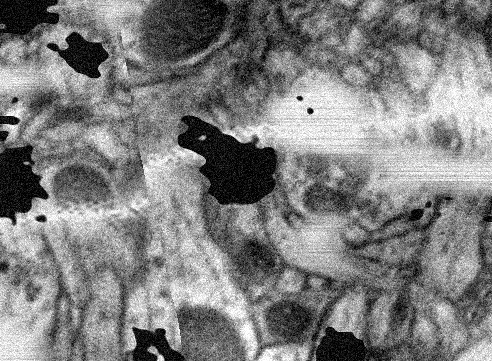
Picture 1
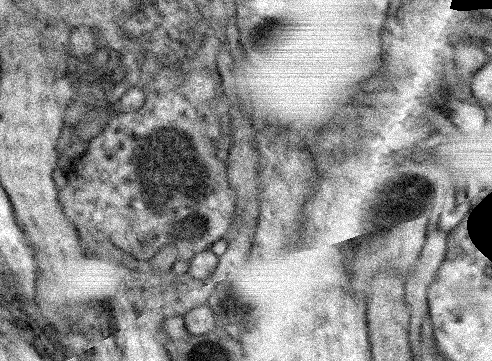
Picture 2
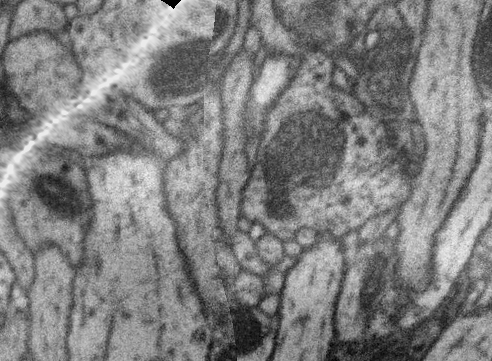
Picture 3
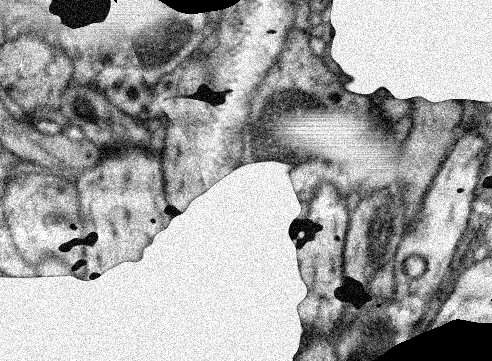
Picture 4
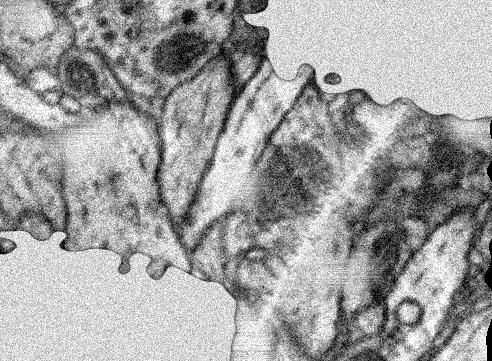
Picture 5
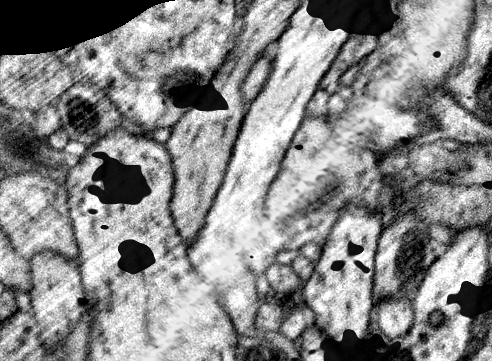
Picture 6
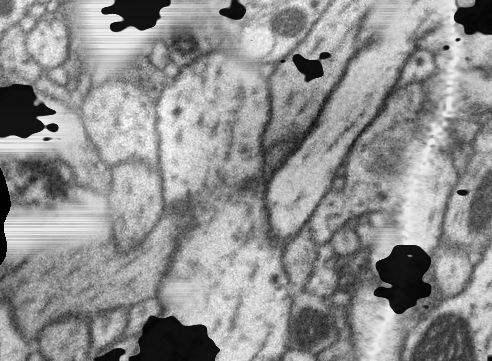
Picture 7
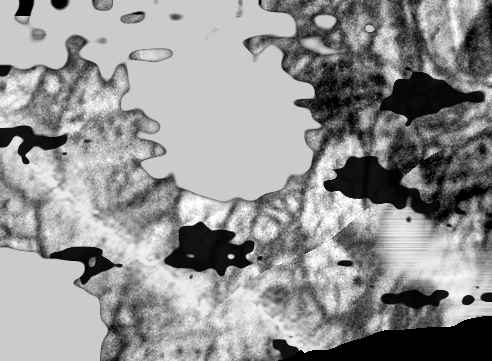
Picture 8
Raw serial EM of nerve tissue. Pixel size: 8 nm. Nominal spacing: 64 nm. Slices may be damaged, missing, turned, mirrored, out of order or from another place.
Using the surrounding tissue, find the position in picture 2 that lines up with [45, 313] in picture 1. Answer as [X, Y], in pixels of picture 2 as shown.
[444, 334]

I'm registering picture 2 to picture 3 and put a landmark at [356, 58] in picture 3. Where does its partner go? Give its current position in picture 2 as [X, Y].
[118, 75]

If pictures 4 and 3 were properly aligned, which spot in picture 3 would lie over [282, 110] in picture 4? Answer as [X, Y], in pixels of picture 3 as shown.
[299, 131]

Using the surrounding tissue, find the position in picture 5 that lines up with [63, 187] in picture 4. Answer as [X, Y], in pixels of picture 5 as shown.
[54, 157]

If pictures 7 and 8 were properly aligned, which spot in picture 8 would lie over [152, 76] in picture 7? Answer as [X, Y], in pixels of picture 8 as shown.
[47, 106]

